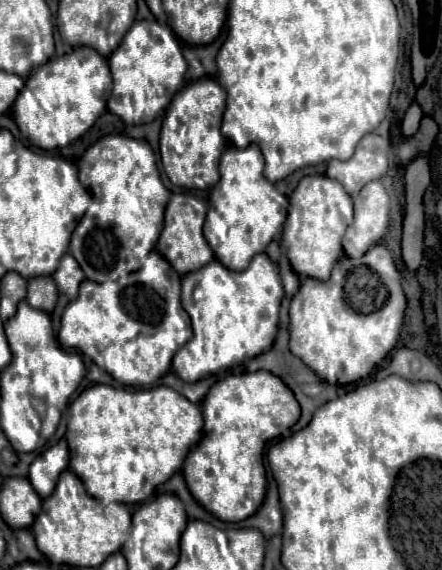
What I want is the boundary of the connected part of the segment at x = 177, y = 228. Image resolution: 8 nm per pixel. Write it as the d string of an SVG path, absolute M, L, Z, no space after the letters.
M190 193L173 194L165 209L165 226L157 242L157 250L175 266L175 270L185 276L189 272L199 270L207 262L213 260L213 250L207 246L203 236L203 222L205 222L207 208L201 199Z

